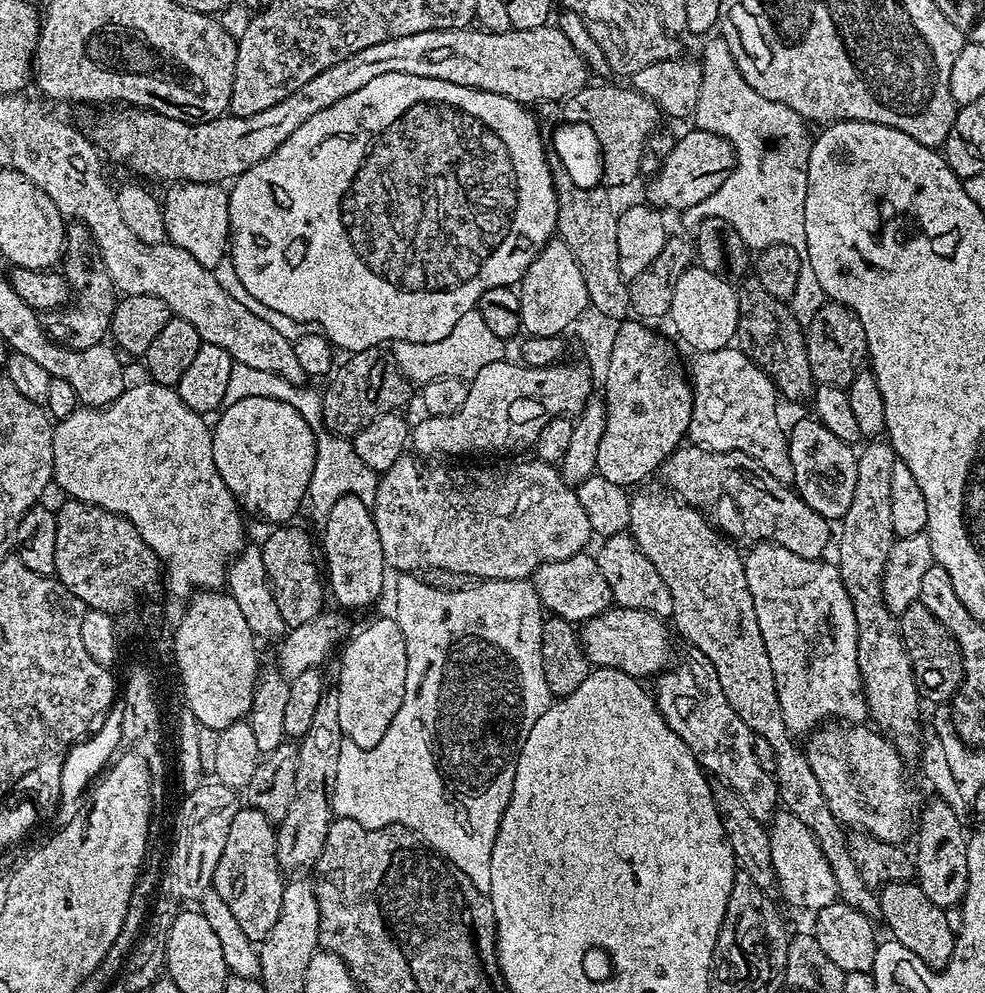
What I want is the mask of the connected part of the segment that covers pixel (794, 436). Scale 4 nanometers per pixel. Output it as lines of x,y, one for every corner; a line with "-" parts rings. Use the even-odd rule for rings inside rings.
815,418
800,420
793,428
787,429
788,453
794,466
792,484
795,491
818,514
822,514
829,522
843,521
846,510
850,510
850,502
854,499
854,482
858,482
858,452
855,447
835,434
830,434
826,426

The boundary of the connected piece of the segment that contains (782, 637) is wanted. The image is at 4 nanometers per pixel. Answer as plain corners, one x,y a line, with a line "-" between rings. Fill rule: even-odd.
767,542
751,545
744,556
746,586
750,586
750,598
754,598
754,614
758,618
758,630
776,683
776,698
780,703
782,722
788,733
796,738
811,733
818,722
827,721
824,719
834,715
840,708
836,684
830,677
824,676
824,664
820,659
835,650
836,627
840,624
840,616
851,618
854,606
842,586
839,567
835,563
827,564
826,561
824,558
798,558
798,554

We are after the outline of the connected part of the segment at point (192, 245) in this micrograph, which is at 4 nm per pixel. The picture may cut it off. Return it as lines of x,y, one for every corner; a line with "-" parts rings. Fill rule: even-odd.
176,182
165,196
162,196
164,210
164,231
167,239
176,244
190,258
213,270
230,252
230,214
228,213
228,192
219,183

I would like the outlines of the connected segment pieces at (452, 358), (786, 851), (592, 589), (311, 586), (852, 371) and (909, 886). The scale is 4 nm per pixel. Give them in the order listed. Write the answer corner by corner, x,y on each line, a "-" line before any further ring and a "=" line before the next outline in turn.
478,308
462,314
457,325
446,337
430,345
410,342
406,339
395,340
390,346
390,355
400,368
400,372
414,384
425,384
438,377
452,377
472,381
485,366
505,359
505,341
498,339
=
783,810
777,811
770,820
770,854
774,860
774,874
778,885
778,892
784,895
788,904
796,908
812,908
819,910
837,903
836,887
834,886
834,874
830,874
830,862
818,850
818,842
806,830
794,814
=
587,551
570,558
546,562
531,577
530,583
538,594
541,605
551,615
561,616
576,626
603,615
613,607
610,586
606,586
606,578
602,578
602,570
598,570
595,555
=
276,526
259,545
262,562
266,562
266,574
272,584
272,593
278,602
285,625
289,629
309,622
322,612
326,600
326,584
322,579
322,568
318,563
318,548
300,528
=
825,302
818,314
814,314
814,318
807,321
804,341
806,354
810,358
812,379
816,384
847,389
868,360
866,330
862,330
862,322
858,322
858,318
845,304
=
903,880
897,884
886,884
879,889
880,915
888,923
891,939
902,942
910,954
922,960
927,968
941,969
947,966
954,954
957,933
954,924
948,921
949,913
934,906
926,894
922,894
919,883

